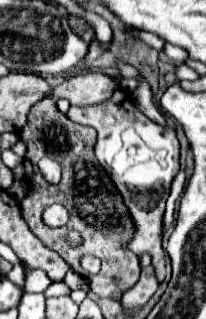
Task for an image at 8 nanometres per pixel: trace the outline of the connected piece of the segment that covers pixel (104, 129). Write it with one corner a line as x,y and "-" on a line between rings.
121,88
113,92
113,96
105,102
91,106
71,106
67,116
73,122
93,126
97,130
95,156
103,170
109,174
113,184
123,196
123,202
133,220
135,234
129,240
129,250
137,256
149,254
151,266
159,282
165,280
165,252
161,246
163,238
163,214
165,200
169,196
169,186
175,174
179,172
179,142
175,130
169,126
161,126
143,116
131,96

